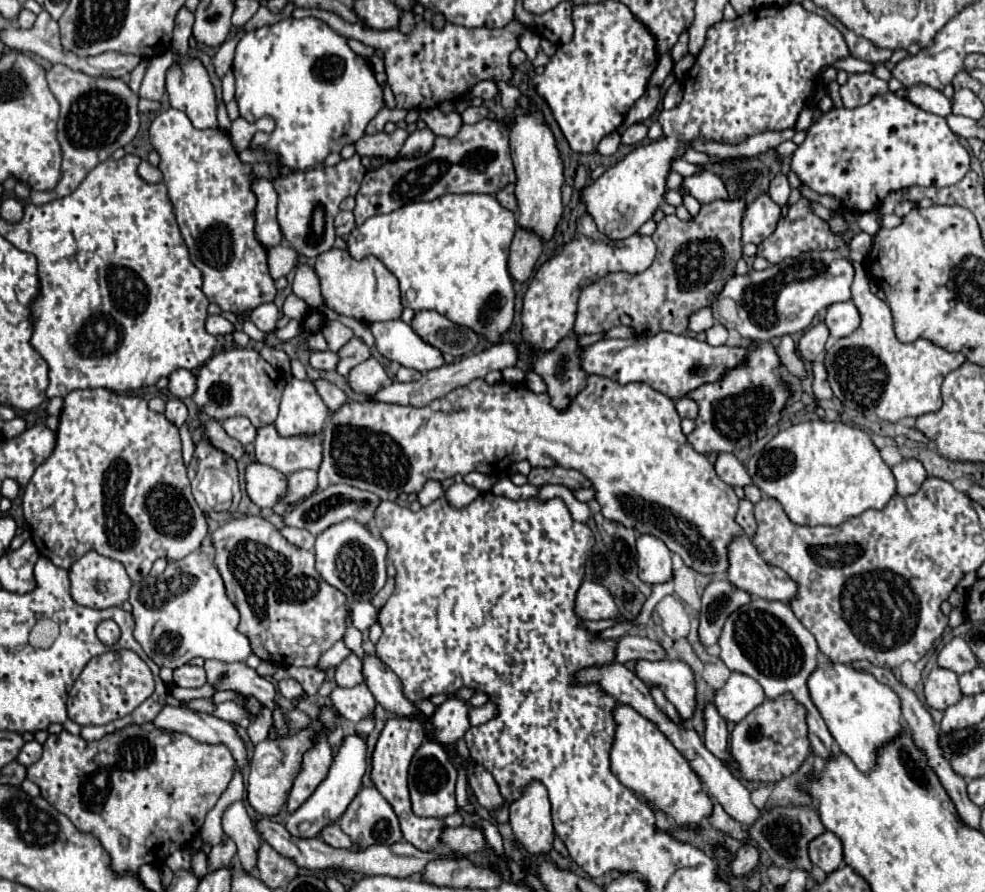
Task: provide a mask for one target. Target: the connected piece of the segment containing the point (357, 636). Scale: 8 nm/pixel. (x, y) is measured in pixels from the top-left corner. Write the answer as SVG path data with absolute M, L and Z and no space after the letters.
M350 613L348 614L348 617L346 619L346 627L347 630L343 638L343 641L346 644L346 646L350 650L352 650L352 652L355 653L355 655L359 655L359 658L362 660L366 655L362 648L362 633L352 625Z

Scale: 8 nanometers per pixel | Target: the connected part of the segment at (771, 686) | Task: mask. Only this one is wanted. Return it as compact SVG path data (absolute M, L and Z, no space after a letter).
M753 597L751 603L743 605L739 611L731 613L723 633L719 637L721 655L719 659L737 673L753 677L765 691L767 699L775 699L783 693L793 693L799 703L807 707L807 725L809 725L809 739L813 753L823 761L831 759L839 747L829 733L823 717L819 715L817 707L811 701L807 679L817 669L817 641L815 637L799 623L793 615L791 607L781 601L765 601L761 597Z

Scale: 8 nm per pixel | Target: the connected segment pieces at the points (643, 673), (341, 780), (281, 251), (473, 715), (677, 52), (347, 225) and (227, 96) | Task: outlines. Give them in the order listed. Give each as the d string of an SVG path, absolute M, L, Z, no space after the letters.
M637 661L635 673L645 681L647 687L657 685L667 699L675 705L681 719L689 721L697 707L697 687L691 667L683 661Z
M353 733L353 735L347 735L333 759L333 765L327 773L327 777L323 779L323 783L315 789L315 793L295 811L289 815L285 827L291 835L295 837L317 837L317 833L337 821L343 811L347 809L347 805L351 803L351 799L357 795L357 791L361 789L361 779L367 771L367 739Z
M275 245L267 247L267 259L269 259L269 273L273 279L285 277L297 261L297 253L291 247L285 245Z
M485 703L483 707L473 707L473 709L469 709L469 723L481 725L487 719L491 719L491 715L495 715L495 707L491 707L491 703Z
M683 31L683 35L679 37L677 45L671 49L671 57L673 57L673 61L679 61L679 59L687 53L687 43L689 43L689 33Z
M339 211L335 217L335 233L337 237L345 237L353 231L355 227L355 215L353 211Z
M229 71L229 73L223 77L223 101L225 101L225 103L233 101L233 95L235 95L235 79L233 79L233 73Z

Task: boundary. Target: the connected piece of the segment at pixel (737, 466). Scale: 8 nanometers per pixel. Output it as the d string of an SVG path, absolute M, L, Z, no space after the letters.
M723 453L723 455L717 457L715 471L717 471L717 477L721 481L725 481L727 485L731 485L731 487L747 487L747 485L751 485L751 477L747 475L745 467L731 453Z

